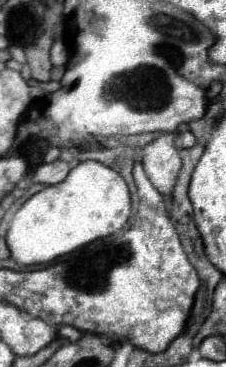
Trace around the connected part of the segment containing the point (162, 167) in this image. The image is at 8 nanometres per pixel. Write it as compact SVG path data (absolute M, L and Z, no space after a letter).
M174 133L160 135L152 143L148 143L142 153L142 165L146 177L164 195L168 203L172 201L172 187L176 185L182 167L182 159L174 145L174 137L176 137Z

